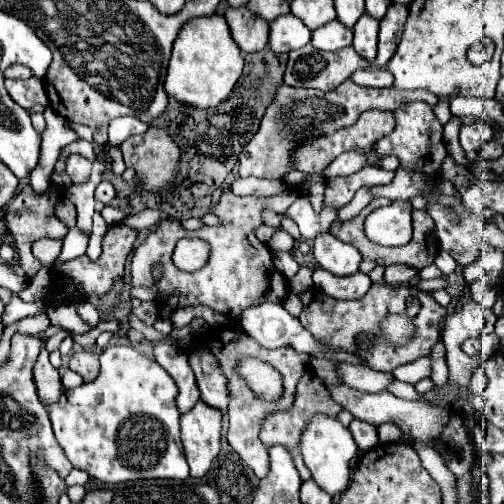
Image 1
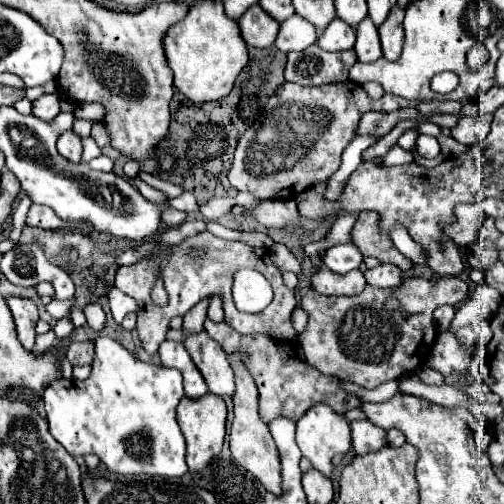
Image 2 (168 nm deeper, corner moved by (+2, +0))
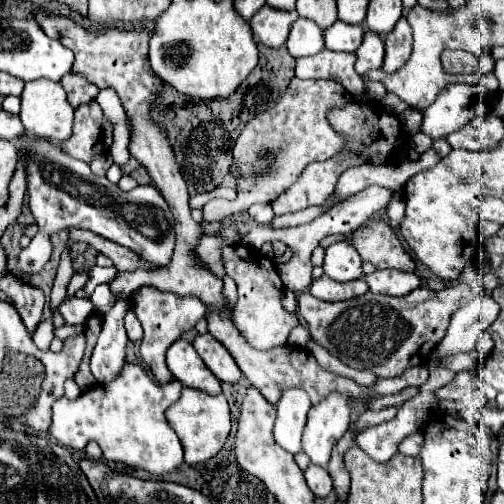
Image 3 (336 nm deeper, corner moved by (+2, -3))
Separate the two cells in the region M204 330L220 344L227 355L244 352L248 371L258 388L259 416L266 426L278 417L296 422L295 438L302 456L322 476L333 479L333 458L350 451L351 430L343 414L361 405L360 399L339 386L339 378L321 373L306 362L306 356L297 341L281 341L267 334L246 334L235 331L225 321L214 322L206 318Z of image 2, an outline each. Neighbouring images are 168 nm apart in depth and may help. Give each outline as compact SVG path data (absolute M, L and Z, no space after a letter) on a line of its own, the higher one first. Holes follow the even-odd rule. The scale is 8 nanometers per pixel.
M206 318L204 330L212 339L220 344L227 355L244 352L248 371L258 388L259 416L266 426L278 417L298 419L306 414L307 409L314 405L325 404L338 414L344 414L349 409L361 405L360 399L352 393L347 393L339 386L339 378L321 373L313 365L306 362L306 356L297 341L281 341L267 334L246 334L235 331L225 321L214 322Z
M325 404L314 405L298 419L295 438L302 456L310 461L312 468L317 469L322 476L330 478L330 480L335 476L333 458L335 455L345 455L352 447L349 422L346 421L343 414L335 413L329 405Z

